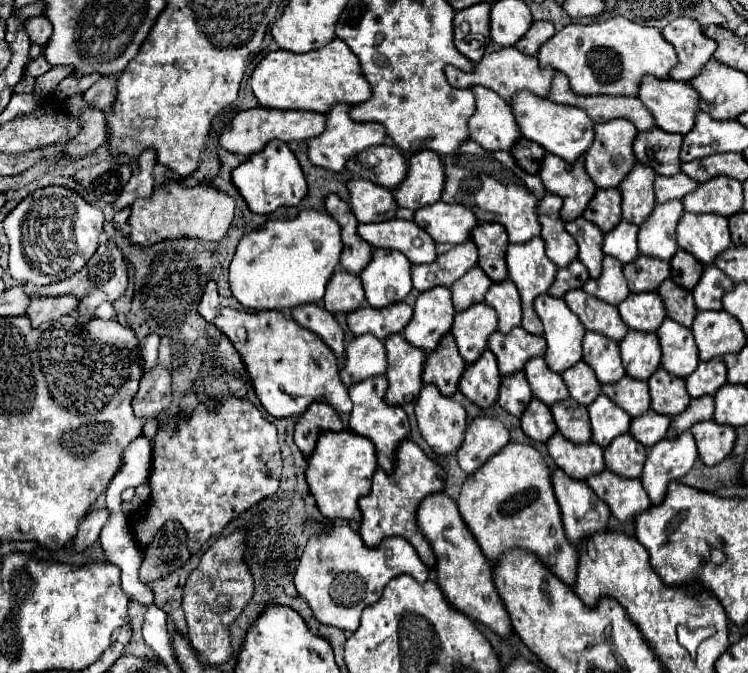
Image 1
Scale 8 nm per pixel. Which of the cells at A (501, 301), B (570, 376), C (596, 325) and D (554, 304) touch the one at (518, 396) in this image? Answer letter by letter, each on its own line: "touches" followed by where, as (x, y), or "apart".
A: apart
B: apart
C: apart
D: apart

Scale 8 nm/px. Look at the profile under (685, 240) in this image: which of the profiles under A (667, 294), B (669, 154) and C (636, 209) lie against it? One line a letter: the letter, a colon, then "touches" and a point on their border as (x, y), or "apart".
A: apart
B: apart
C: apart

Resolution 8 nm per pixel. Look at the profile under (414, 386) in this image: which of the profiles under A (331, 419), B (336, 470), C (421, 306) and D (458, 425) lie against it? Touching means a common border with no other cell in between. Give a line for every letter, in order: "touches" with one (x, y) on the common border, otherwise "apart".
A: apart
B: apart
C: touches (413, 345)
D: touches (419, 393)

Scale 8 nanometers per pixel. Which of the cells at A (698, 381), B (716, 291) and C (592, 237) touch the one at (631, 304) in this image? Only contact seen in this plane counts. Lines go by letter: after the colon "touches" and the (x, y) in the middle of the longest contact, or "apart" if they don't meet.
A: apart
B: apart
C: apart

